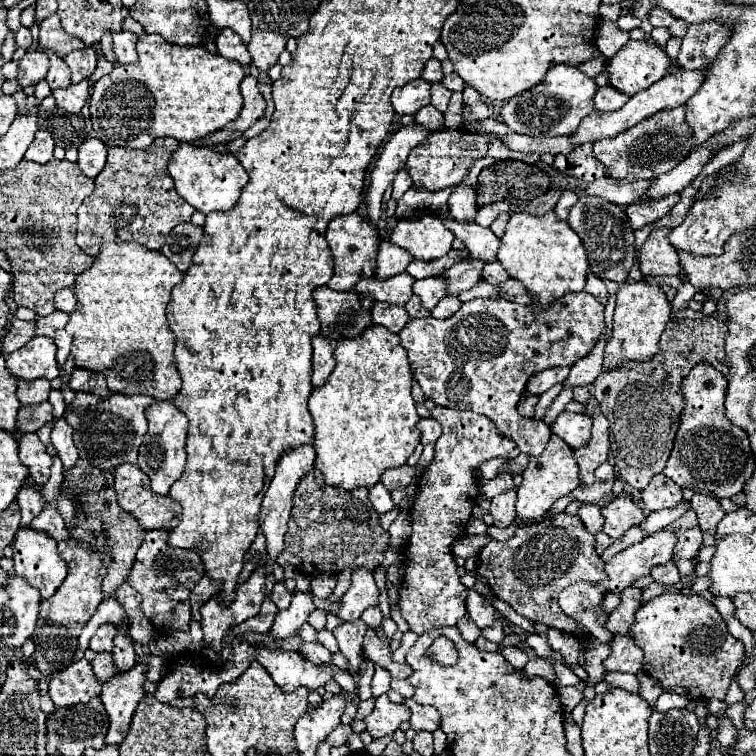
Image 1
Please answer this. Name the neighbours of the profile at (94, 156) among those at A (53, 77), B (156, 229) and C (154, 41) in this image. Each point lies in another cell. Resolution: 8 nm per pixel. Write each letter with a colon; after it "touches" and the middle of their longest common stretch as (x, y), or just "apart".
A: apart
B: touches (104, 165)
C: touches (100, 140)

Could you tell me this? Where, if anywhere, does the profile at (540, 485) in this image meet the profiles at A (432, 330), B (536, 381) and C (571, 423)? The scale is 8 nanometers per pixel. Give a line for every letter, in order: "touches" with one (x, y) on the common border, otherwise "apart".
A: touches (544, 449)
B: apart
C: touches (563, 440)

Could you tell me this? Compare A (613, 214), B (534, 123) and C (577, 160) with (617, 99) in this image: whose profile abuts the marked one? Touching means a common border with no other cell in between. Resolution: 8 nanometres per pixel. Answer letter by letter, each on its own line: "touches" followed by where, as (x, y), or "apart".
A: apart
B: touches (594, 97)
C: apart

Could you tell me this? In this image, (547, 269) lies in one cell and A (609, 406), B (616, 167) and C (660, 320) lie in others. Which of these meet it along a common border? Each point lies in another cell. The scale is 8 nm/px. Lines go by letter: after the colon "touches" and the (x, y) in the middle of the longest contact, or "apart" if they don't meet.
A: apart
B: apart
C: apart

